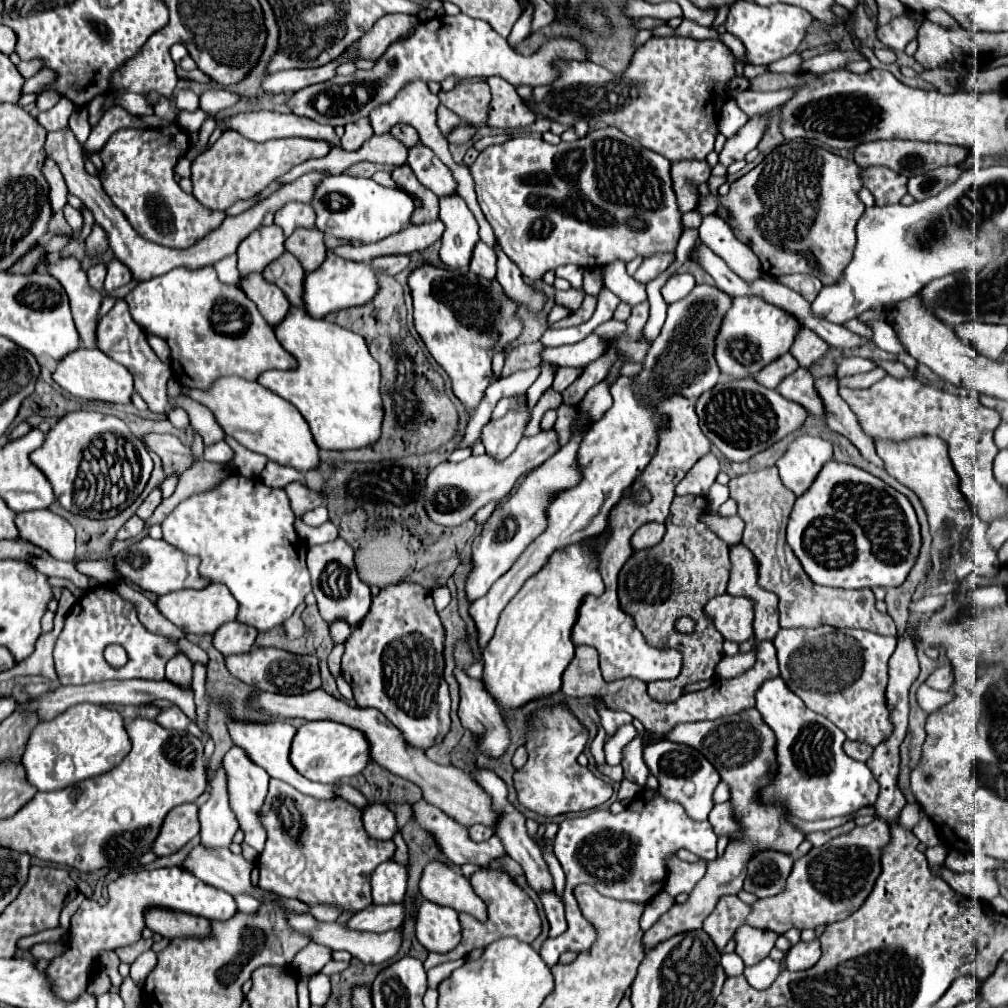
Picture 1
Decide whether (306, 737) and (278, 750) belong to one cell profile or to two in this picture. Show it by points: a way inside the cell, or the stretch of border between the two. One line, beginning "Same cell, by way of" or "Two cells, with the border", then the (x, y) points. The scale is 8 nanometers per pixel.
Two cells, with the border (297, 729), (290, 747), (289, 760), (291, 766), (310, 781), (323, 784), (337, 784)

